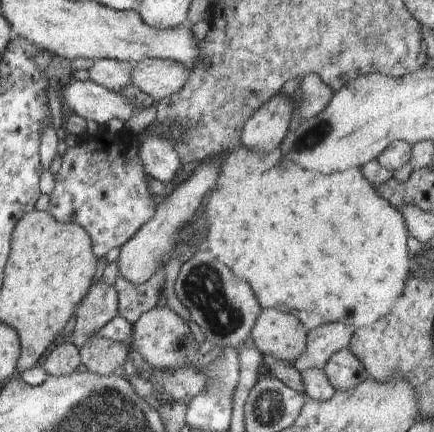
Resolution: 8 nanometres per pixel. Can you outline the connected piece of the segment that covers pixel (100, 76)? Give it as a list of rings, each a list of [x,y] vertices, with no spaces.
[[[110,59],[94,60],[87,70],[88,79],[108,90],[122,91],[132,84],[132,63]]]

